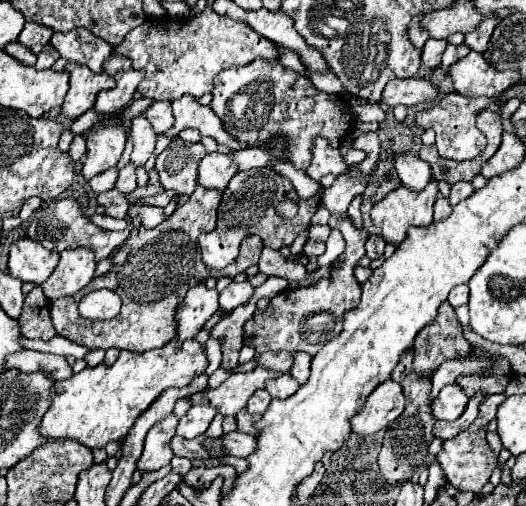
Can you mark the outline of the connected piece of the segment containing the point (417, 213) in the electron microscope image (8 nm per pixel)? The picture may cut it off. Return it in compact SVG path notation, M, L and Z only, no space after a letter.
M431 180L423 192L411 192L405 186L389 192L371 210L373 224L389 244L401 244L411 226L429 226L433 222L433 204L437 200L437 182Z

